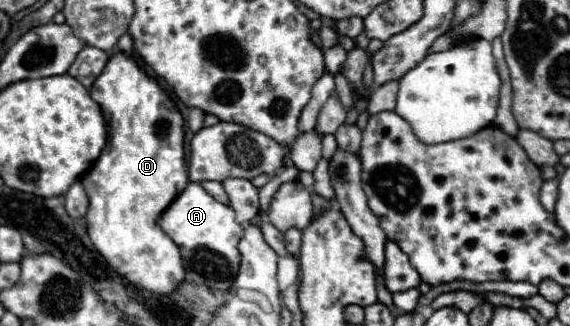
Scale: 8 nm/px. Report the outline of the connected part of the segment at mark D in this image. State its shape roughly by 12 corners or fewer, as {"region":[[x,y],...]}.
{"region":[[116,52],[110,130],[80,178],[94,248],[130,286],[186,276],[158,218],[188,184],[184,120]]}

